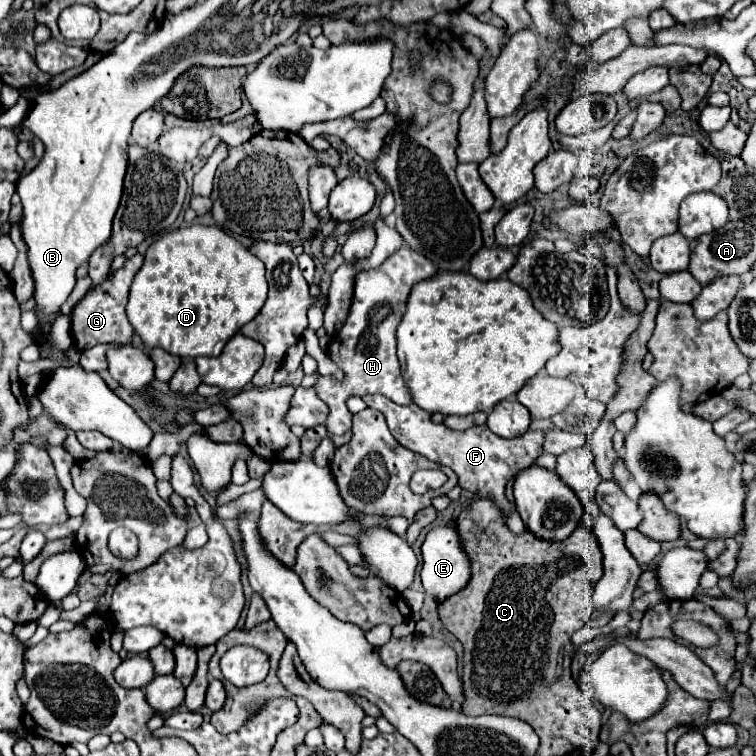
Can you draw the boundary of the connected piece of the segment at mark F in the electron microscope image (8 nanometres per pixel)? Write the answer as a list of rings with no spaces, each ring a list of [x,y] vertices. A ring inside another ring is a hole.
[[[379,393],[365,395],[363,401],[385,415],[393,437],[399,439],[403,447],[415,453],[421,453],[431,461],[451,467],[457,473],[459,485],[463,489],[469,489],[477,493],[479,497],[485,497],[497,503],[497,507],[501,507],[503,521],[507,521],[507,513],[515,509],[515,505],[507,501],[505,487],[509,479],[517,475],[517,471],[531,467],[537,461],[537,457],[543,453],[543,447],[541,447],[543,435],[545,435],[543,431],[527,431],[521,437],[513,437],[513,439],[503,439],[495,435],[487,425],[475,425],[469,431],[453,431],[445,425],[435,425],[431,421],[431,415],[419,409],[417,405],[397,405]]]

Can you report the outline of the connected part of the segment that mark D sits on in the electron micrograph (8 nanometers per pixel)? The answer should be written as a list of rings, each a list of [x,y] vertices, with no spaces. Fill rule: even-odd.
[[[193,223],[191,227],[165,233],[151,243],[145,253],[145,263],[131,285],[127,317],[149,349],[161,347],[171,355],[191,359],[199,355],[217,357],[225,343],[261,311],[265,299],[267,281],[263,263],[220,227]]]

